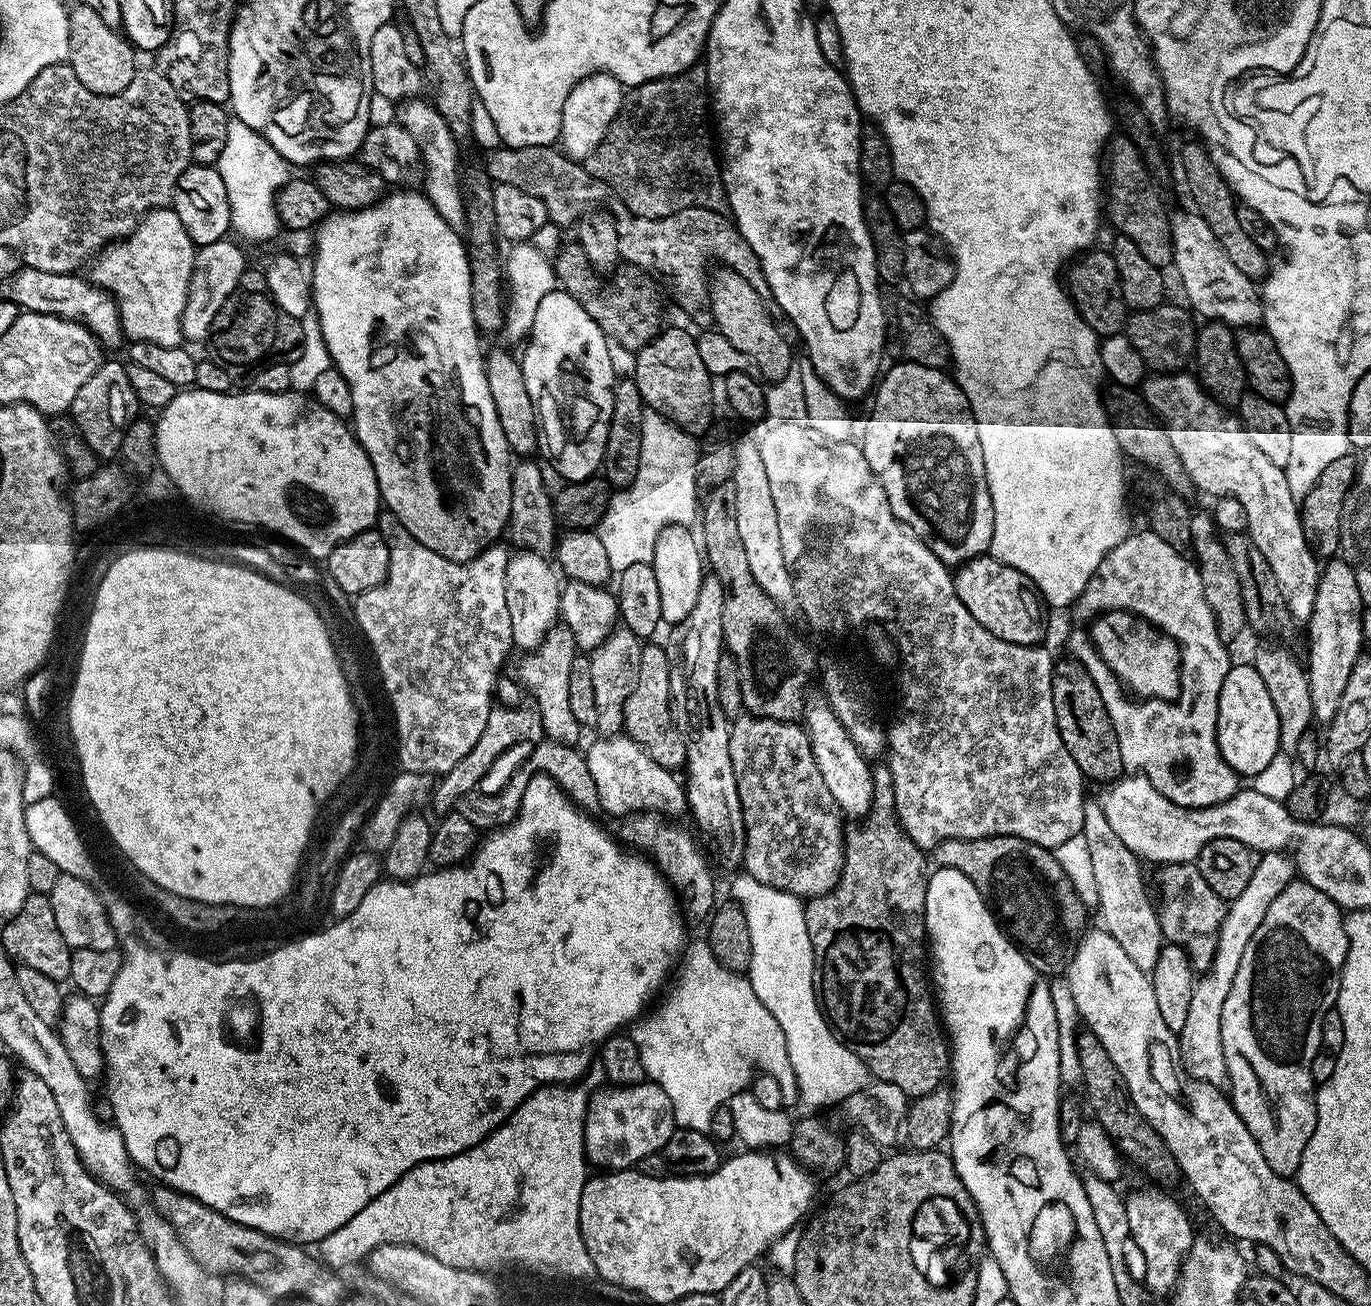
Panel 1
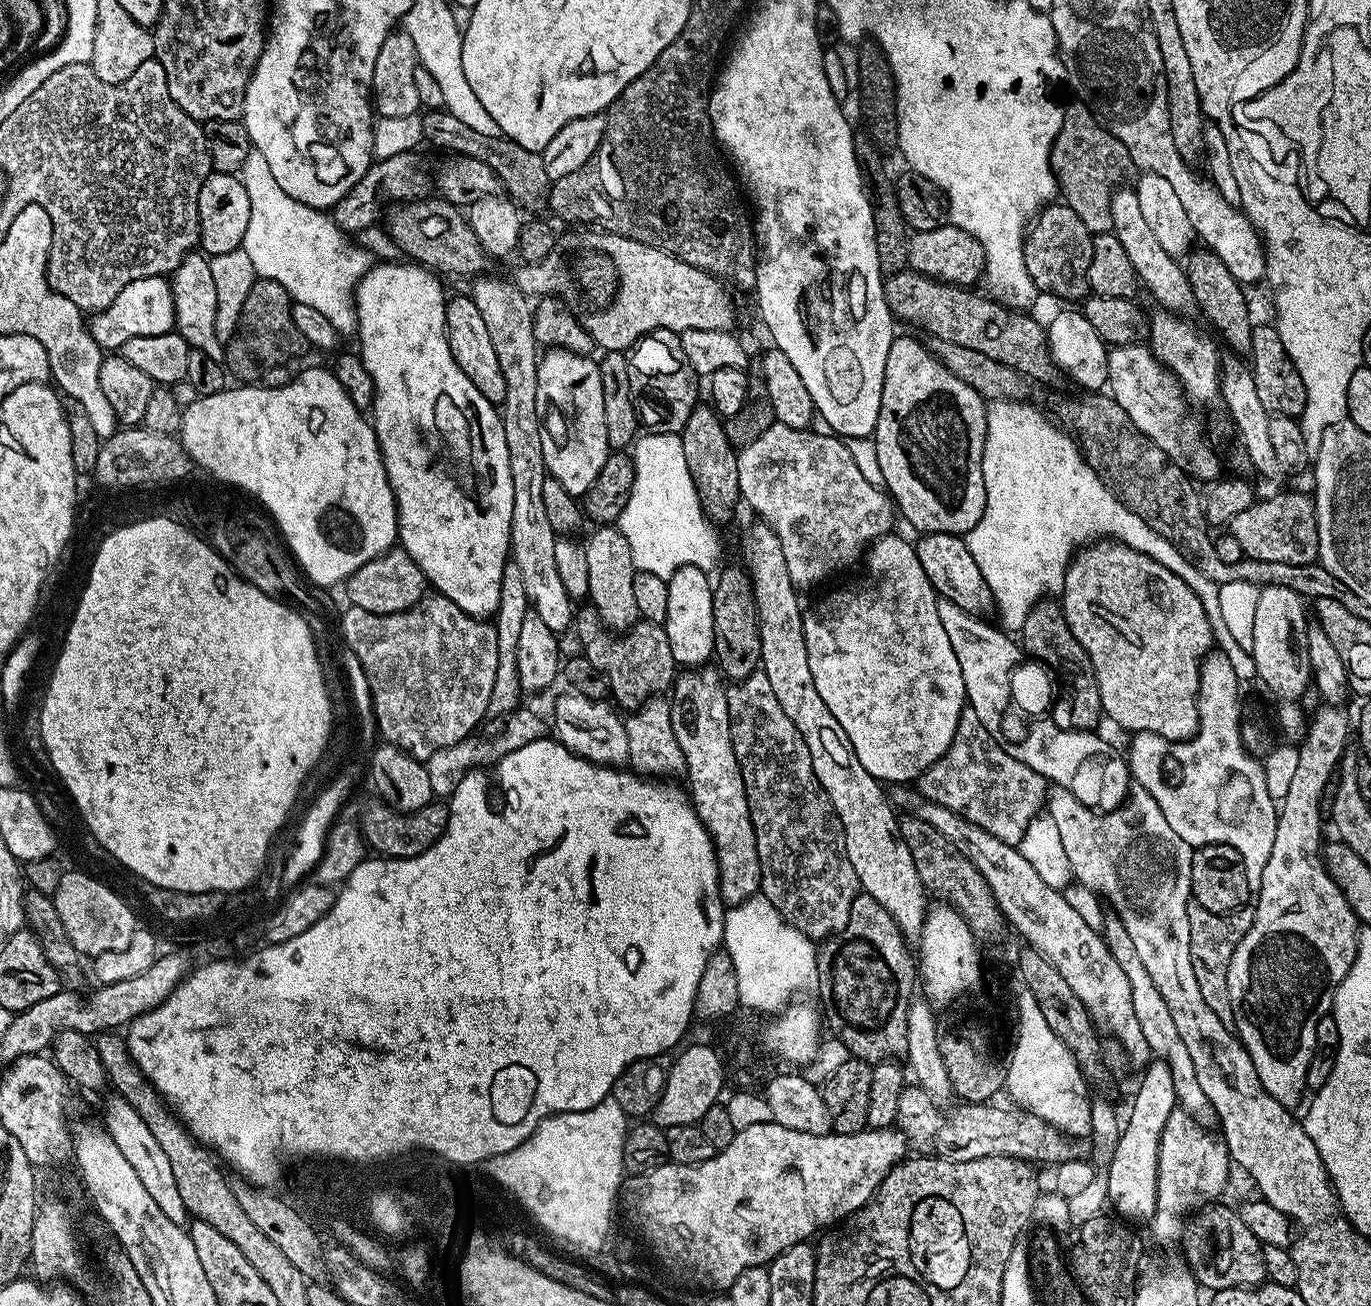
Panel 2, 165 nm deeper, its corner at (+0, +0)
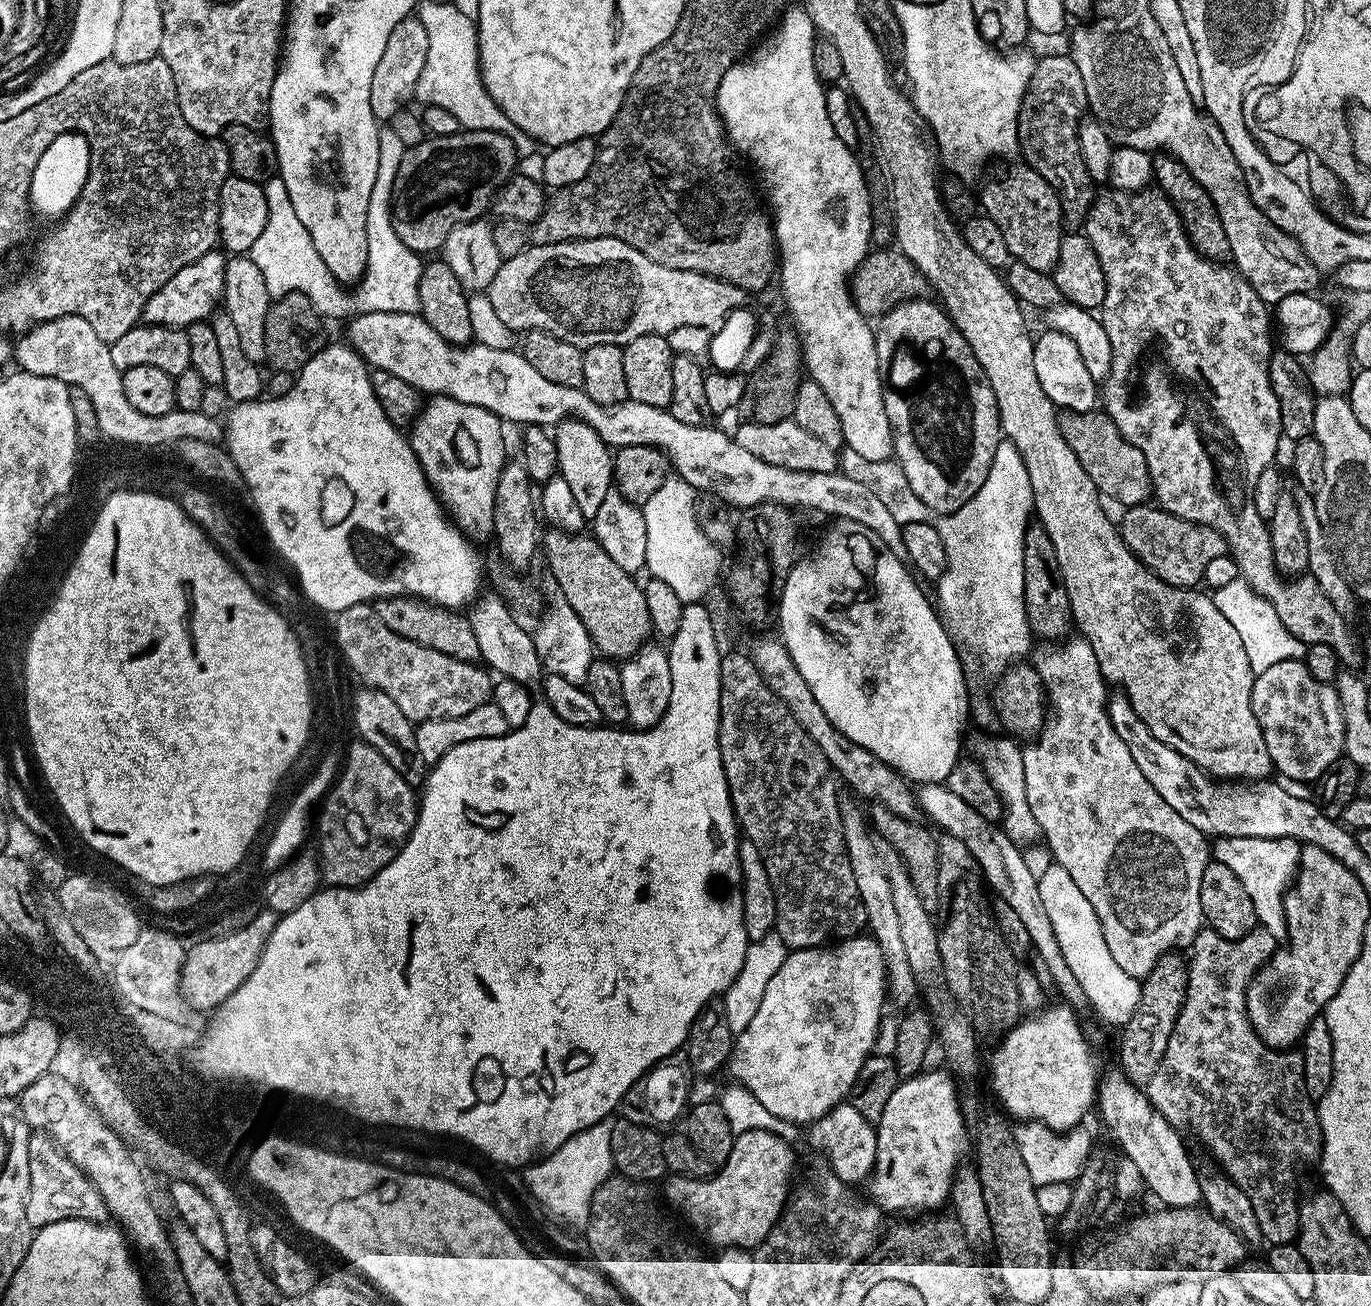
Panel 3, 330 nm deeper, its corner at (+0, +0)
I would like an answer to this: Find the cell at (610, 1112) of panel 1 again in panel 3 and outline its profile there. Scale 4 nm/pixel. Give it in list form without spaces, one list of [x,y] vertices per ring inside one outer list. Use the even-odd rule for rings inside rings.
[[[857,934],[818,948],[789,951],[782,966],[778,966],[778,974],[770,978],[754,1018],[735,1037],[726,1072],[739,1087],[752,1092],[753,1101],[759,1107],[761,1104],[769,1117],[793,1126],[820,1120],[833,1106],[845,1103],[864,1060],[873,1051],[880,1018],[886,1012],[887,991],[887,966],[878,942],[871,935]]]

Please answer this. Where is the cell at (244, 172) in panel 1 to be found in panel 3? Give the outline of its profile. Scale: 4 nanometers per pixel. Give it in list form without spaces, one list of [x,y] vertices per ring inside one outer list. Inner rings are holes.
[[[381,127],[378,134],[378,178],[366,214],[368,264],[358,281],[356,296],[347,296],[340,281],[332,277],[330,270],[326,270],[326,262],[318,258],[318,250],[314,250],[314,242],[310,242],[306,226],[302,226],[302,222],[298,222],[298,214],[294,214],[294,202],[290,202],[286,182],[278,178],[264,181],[268,211],[266,230],[262,230],[258,242],[254,242],[250,255],[258,270],[262,270],[262,278],[266,278],[269,297],[301,292],[306,294],[306,298],[310,298],[310,302],[325,318],[348,318],[362,312],[419,313],[418,286],[424,264],[421,257],[410,251],[402,238],[398,238],[392,225],[392,187],[396,181],[398,166],[402,166],[404,149],[404,143],[400,141],[398,134],[394,134],[392,127]]]

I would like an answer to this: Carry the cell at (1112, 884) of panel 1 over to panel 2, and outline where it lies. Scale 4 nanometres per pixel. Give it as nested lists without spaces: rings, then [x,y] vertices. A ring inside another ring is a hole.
[[[1118,918],[1105,919],[1102,935],[1104,943],[1108,945],[1108,951],[1112,953],[1118,966],[1122,966],[1126,978],[1130,978],[1134,1016],[1138,1018],[1138,1026],[1142,1026],[1142,1036],[1146,1038],[1149,1053],[1170,1066],[1177,1105],[1201,1121],[1207,1122],[1208,1119],[1211,1121],[1214,1113],[1206,1094],[1202,1094],[1202,1086],[1198,1086],[1198,1074],[1194,1074],[1194,1061],[1190,1058],[1190,1050],[1186,1050],[1186,1042],[1182,1042],[1182,1038],[1178,1035],[1178,1029],[1174,1026],[1174,1018],[1166,1007],[1166,1001],[1162,999],[1162,994],[1158,994],[1158,986],[1154,986],[1154,978],[1150,978],[1142,958],[1138,958],[1138,950],[1134,950],[1134,942],[1130,942],[1130,934],[1126,934],[1126,926],[1122,926]]]

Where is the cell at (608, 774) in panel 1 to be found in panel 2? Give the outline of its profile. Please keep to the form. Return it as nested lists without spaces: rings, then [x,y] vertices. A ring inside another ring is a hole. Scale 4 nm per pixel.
[[[564,690],[556,700],[556,709],[552,712],[552,720],[550,716],[550,724],[551,727],[552,724],[556,727],[555,739],[565,744],[574,754],[595,764],[620,766],[628,759],[628,747],[624,720],[619,714],[621,715],[611,703],[591,700],[577,692]]]

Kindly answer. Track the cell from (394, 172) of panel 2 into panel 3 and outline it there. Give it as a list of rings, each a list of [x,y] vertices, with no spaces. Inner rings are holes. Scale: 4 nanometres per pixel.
[[[481,128],[461,130],[449,136],[433,135],[425,138],[418,146],[405,148],[402,166],[398,166],[392,187],[392,225],[398,238],[402,238],[402,242],[406,242],[406,246],[414,253],[439,253],[454,226],[481,219],[485,215],[484,211],[493,207],[496,193],[517,171],[516,163],[518,157],[512,138],[501,132]]]

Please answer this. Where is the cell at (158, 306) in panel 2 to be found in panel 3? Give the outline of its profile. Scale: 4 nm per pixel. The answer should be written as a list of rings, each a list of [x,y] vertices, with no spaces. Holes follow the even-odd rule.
[[[213,250],[190,262],[190,266],[182,266],[182,270],[178,270],[178,274],[167,280],[146,302],[143,323],[186,329],[199,320],[208,320],[221,307],[224,298],[225,259],[223,251]]]

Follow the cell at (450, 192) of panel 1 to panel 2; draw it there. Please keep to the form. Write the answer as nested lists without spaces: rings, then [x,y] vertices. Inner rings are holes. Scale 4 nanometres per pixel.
[[[476,278],[471,281],[472,289],[470,295],[474,306],[478,306],[478,311],[481,312],[482,318],[486,321],[486,327],[490,333],[490,338],[494,342],[494,351],[498,354],[498,362],[502,366],[502,378],[506,378],[506,398],[502,405],[502,419],[504,422],[504,433],[506,434],[506,454],[510,454],[510,482],[514,482],[514,518],[512,519],[512,547],[510,556],[516,562],[518,568],[522,570],[522,579],[525,582],[526,594],[530,601],[531,607],[534,609],[534,614],[542,618],[542,622],[546,622],[546,626],[550,626],[550,630],[557,634],[563,634],[564,631],[571,629],[574,624],[574,601],[566,594],[566,586],[562,586],[562,577],[558,574],[558,562],[554,562],[554,542],[558,539],[558,533],[550,526],[550,518],[546,518],[546,509],[542,502],[542,482],[546,475],[546,461],[542,454],[542,412],[538,405],[541,403],[540,387],[538,386],[538,366],[540,365],[541,357],[538,355],[538,345],[534,338],[534,322],[532,321],[532,313],[534,304],[529,297],[525,296],[524,291],[516,285],[511,279],[508,280],[480,280],[484,278]]]

